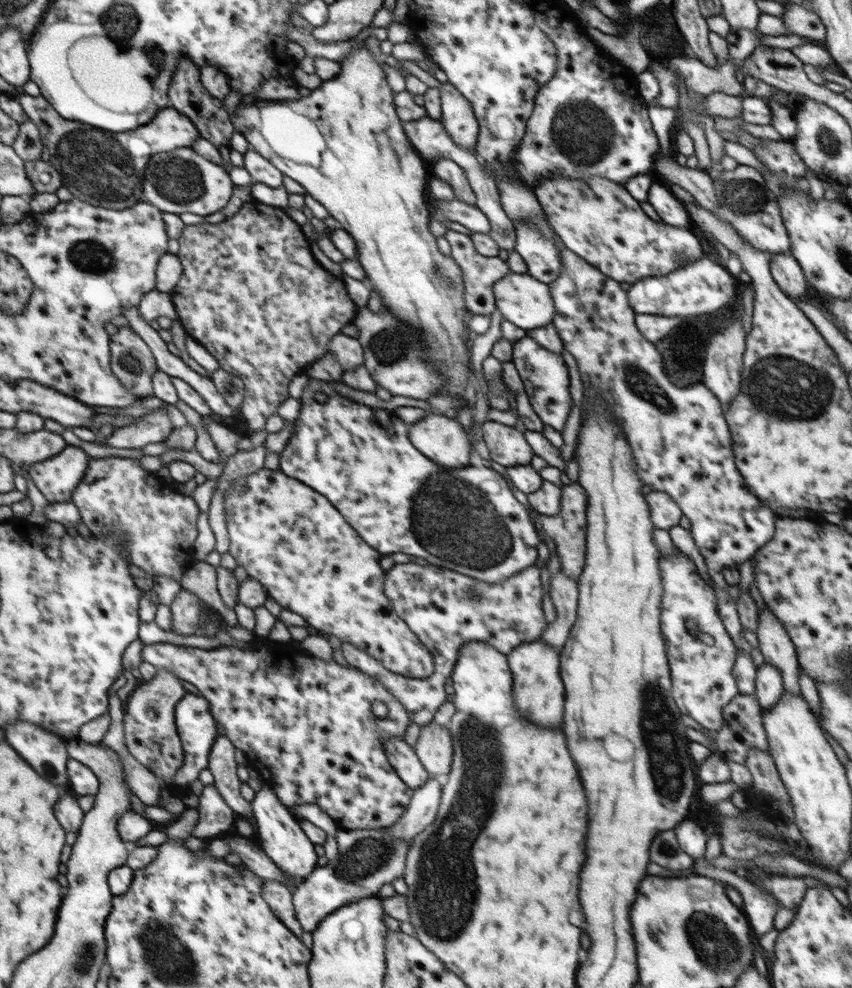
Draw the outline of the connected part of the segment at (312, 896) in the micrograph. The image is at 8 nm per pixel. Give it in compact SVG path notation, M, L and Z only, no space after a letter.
M340 829L336 834L338 856L325 866L317 866L293 890L293 907L296 920L306 932L313 932L320 921L341 906L371 895L377 896L383 884L404 878L405 860L410 839L396 839L384 829Z

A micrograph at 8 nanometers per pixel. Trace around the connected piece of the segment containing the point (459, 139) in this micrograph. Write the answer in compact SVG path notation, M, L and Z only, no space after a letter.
M449 83L440 86L441 118L444 131L454 143L476 155L479 122L470 102Z

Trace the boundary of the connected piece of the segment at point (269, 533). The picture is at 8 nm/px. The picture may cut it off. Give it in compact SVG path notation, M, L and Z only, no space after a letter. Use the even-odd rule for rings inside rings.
M262 467L259 471L236 480L229 487L224 500L227 531L230 539L230 555L238 562L238 565L244 567L244 570L246 570L250 577L254 577L256 581L264 586L268 597L276 600L282 606L282 609L298 614L305 622L308 622L308 625L314 632L323 634L326 637L329 635L336 636L336 638L340 639L340 642L349 642L358 647L358 650L366 651L366 654L381 662L382 666L385 666L393 674L406 675L408 679L426 679L434 672L433 656L430 654L430 651L420 642L417 634L412 632L402 621L402 618L395 614L390 599L386 598L386 594L384 594L383 585L386 574L384 574L385 571L382 569L382 566L378 564L378 561L382 558L381 554L372 546L369 546L367 542L363 541L363 538L354 530L354 527L350 526L349 522L346 522L340 511L325 496L322 496L322 494L311 489L310 486L300 482L298 479L286 476L280 469L270 470L269 468ZM242 485L246 486L244 494L240 494Z

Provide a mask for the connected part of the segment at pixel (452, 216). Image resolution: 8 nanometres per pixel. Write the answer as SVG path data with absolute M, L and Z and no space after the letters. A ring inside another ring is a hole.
M458 198L446 202L446 200L437 200L438 209L450 222L457 222L471 230L472 233L488 233L490 230L490 221L478 209L478 206L466 205Z

